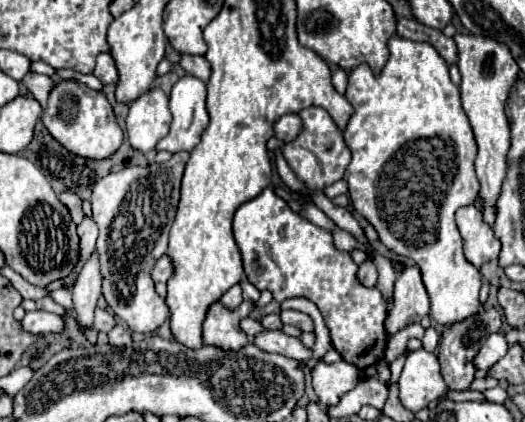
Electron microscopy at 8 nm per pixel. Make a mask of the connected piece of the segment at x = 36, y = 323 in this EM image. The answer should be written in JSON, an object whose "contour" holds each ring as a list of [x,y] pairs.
{"contour":[[[34,310],[26,312],[26,316],[20,320],[20,328],[30,334],[44,334],[44,332],[62,332],[64,320],[58,314]]]}

